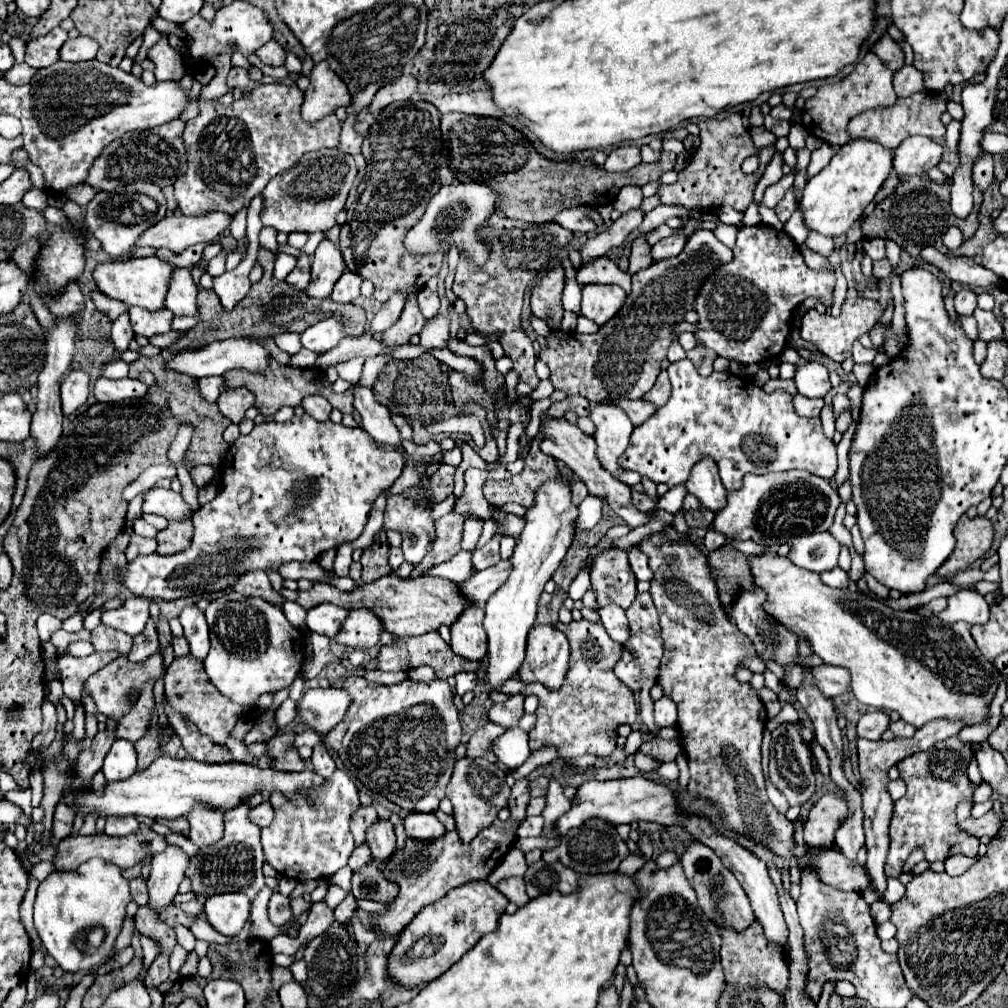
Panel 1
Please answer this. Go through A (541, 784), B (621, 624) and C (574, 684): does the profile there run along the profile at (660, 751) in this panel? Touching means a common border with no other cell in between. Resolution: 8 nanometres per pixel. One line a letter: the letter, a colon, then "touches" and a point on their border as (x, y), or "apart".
A: apart
B: apart
C: apart

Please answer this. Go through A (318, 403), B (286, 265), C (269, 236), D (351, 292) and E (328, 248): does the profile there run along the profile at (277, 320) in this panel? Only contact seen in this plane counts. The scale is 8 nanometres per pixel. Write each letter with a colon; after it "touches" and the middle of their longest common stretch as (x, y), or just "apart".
A: apart
B: touches (273, 272)
C: touches (269, 251)
D: touches (340, 302)
E: touches (314, 298)

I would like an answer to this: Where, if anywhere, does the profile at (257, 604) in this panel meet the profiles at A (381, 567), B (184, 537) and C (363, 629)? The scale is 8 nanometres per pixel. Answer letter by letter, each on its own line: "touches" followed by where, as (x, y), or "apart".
A: apart
B: apart
C: apart

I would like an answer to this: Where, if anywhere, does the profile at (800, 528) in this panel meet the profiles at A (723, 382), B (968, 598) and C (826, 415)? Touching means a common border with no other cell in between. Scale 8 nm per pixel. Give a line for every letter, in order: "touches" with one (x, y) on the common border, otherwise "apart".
A: touches (777, 471)
B: apart
C: apart

